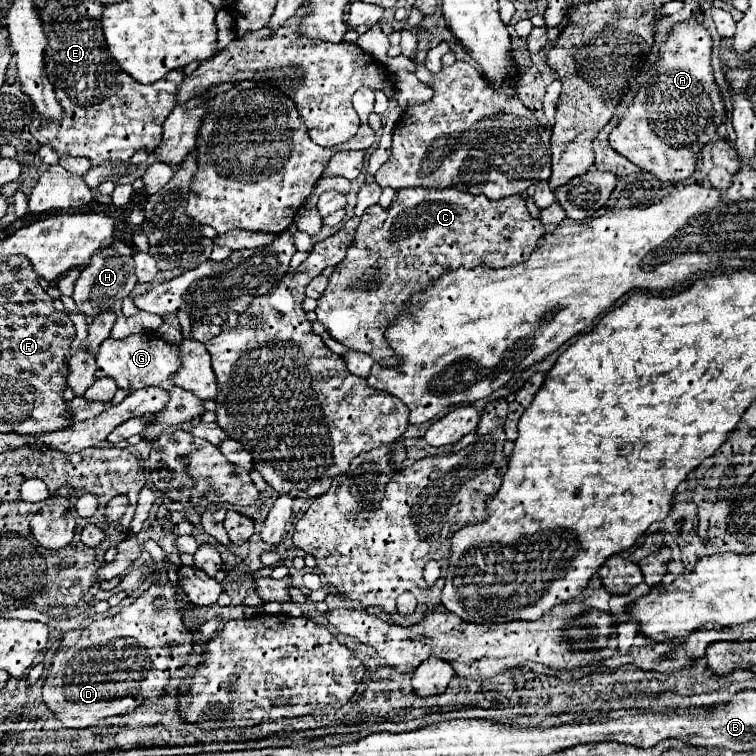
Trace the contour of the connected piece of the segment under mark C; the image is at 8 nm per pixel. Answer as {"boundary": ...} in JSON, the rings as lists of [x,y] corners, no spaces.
{"boundary":[[[458,189],[396,191],[396,197],[388,209],[372,205],[364,211],[354,235],[354,245],[350,245],[344,261],[338,263],[334,267],[334,273],[328,277],[328,287],[318,299],[314,313],[326,327],[326,331],[342,345],[364,351],[372,359],[382,361],[382,365],[394,365],[396,357],[390,353],[390,347],[384,341],[384,331],[396,317],[396,313],[402,311],[402,305],[410,299],[412,293],[430,287],[442,273],[458,269],[460,265],[470,269],[480,263],[490,267],[508,267],[522,263],[538,245],[542,233],[542,223],[528,213],[526,201],[520,195],[492,201],[484,195],[470,195]]]}

